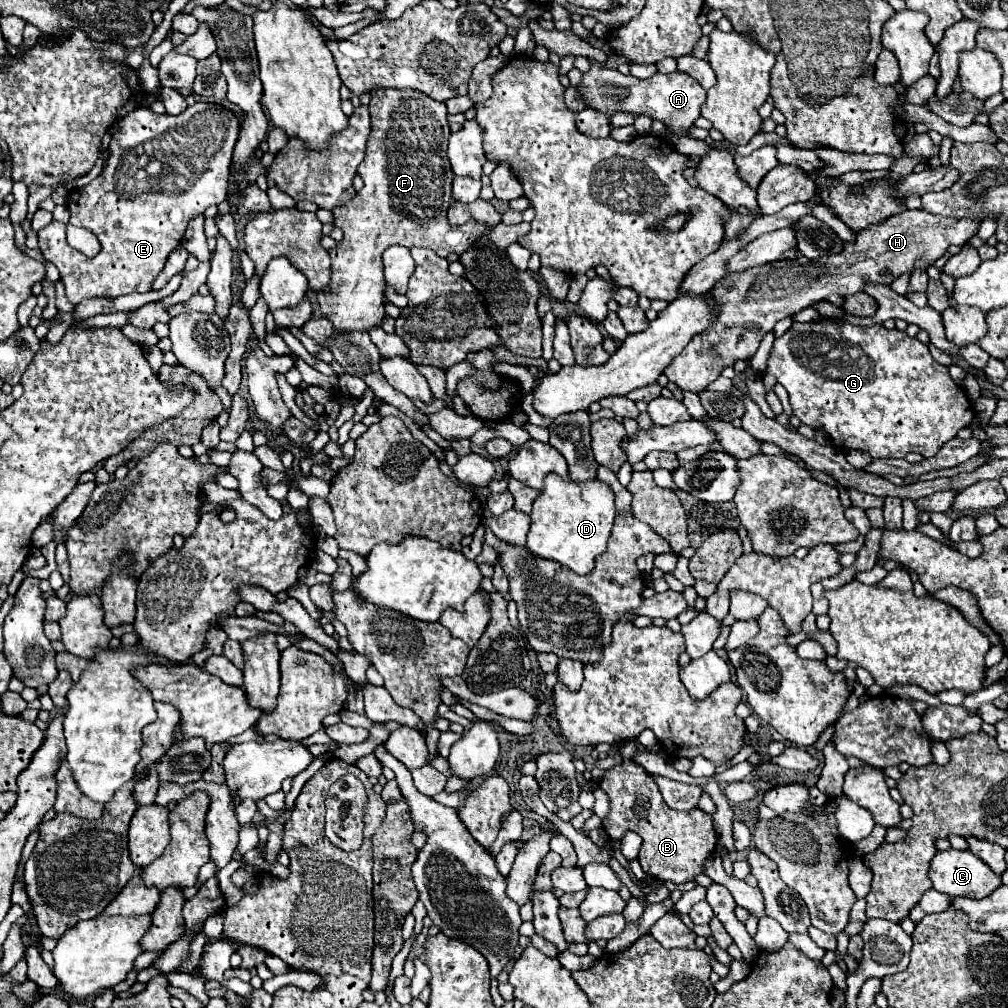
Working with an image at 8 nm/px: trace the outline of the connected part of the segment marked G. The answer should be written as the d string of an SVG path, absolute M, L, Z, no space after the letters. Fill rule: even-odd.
M835 321L795 323L783 337L775 339L767 373L775 375L787 389L793 415L801 423L825 431L837 449L859 449L873 459L899 459L911 451L933 457L945 441L969 427L975 415L965 389L953 383L949 369L931 357L927 345L903 331L889 331L883 325L855 327Z

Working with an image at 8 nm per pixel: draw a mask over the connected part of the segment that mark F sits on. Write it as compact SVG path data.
M375 87L375 91L371 91L369 113L371 113L371 133L369 133L369 139L367 139L365 159L363 159L363 163L361 163L359 169L357 169L357 173L359 173L359 177L363 179L365 185L363 185L363 189L351 199L351 203L345 203L343 207L335 207L335 209L333 209L335 225L343 231L343 239L341 239L333 249L329 249L329 257L331 257L331 283L329 283L329 287L325 287L323 291L319 291L319 295L317 295L317 297L319 297L321 313L323 313L327 319L333 321L333 325L335 325L337 331L367 331L369 327L381 325L381 319L385 317L385 313L383 313L383 287L385 287L385 285L383 285L383 279L381 279L381 255L383 255L383 251L385 251L389 245L439 247L439 255L441 255L441 257L447 257L449 253L457 253L457 255L463 253L463 251L465 251L473 241L477 241L483 233L489 233L491 239L495 241L495 245L497 245L499 249L503 249L503 247L515 243L519 237L527 235L527 231L529 231L529 223L525 223L525 221L521 221L521 223L517 223L517 225L499 223L499 227L489 227L489 231L487 231L487 227L485 227L483 223L477 223L477 221L465 223L465 225L461 225L461 227L451 227L451 225L447 223L447 207L449 207L449 203L451 203L451 181L453 181L455 175L453 175L453 171L451 171L451 167L449 167L449 159L447 159L447 139L449 139L451 131L449 131L449 123L447 123L447 107L445 107L445 103L439 103L439 101L431 99L431 97L423 95L421 91L411 91L411 89L399 91L399 89Z

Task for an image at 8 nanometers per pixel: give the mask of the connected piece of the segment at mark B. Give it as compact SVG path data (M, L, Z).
M631 761L609 769L599 785L609 795L609 815L603 821L607 837L611 841L621 841L627 831L641 835L643 845L639 849L639 863L647 875L661 881L683 883L701 873L703 863L711 857L717 845L711 815L701 809L677 811L667 807L651 775Z

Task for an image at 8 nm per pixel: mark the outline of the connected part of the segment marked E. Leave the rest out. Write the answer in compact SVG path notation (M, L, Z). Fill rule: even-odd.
M195 103L187 107L181 115L157 115L147 107L137 107L131 115L119 119L119 131L111 137L107 165L89 185L75 193L69 193L67 207L71 211L69 223L91 231L99 243L101 251L95 257L85 257L77 249L69 247L65 239L65 223L51 221L39 231L39 249L47 261L51 261L59 273L65 287L65 295L71 303L81 303L89 297L119 297L133 291L151 291L151 283L157 279L165 267L167 257L175 247L181 245L187 223L203 213L209 205L219 205L227 199L231 157L233 147L239 137L241 119L227 109L211 111L211 103Z

